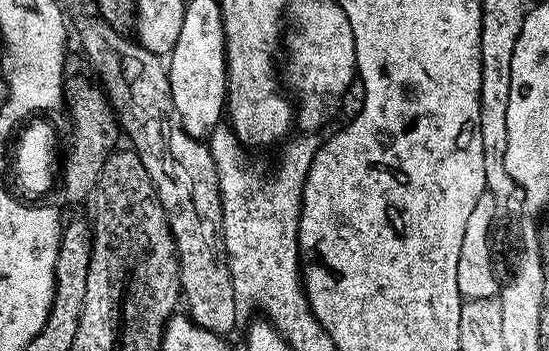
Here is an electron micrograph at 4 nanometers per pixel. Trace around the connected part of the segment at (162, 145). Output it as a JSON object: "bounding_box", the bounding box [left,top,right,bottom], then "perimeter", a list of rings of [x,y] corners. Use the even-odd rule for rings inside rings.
{"bounding_box":[74,16,238,334],"perimeter":[[[92,16],[77,22],[74,36],[75,39],[76,36],[80,39],[80,48],[84,51],[85,58],[100,75],[98,83],[106,93],[109,104],[116,110],[116,119],[120,121],[123,135],[132,139],[131,151],[136,152],[138,158],[142,158],[142,166],[146,174],[150,174],[152,184],[156,187],[176,247],[180,267],[180,291],[186,304],[188,300],[186,314],[202,330],[228,334],[236,324],[238,309],[234,302],[234,282],[230,278],[228,255],[224,249],[222,202],[214,158],[204,140],[195,140],[190,134],[186,134],[186,130],[180,125],[180,119],[174,110],[174,98],[170,94],[170,72],[165,61],[146,50],[135,39],[114,30],[105,20]]]}

